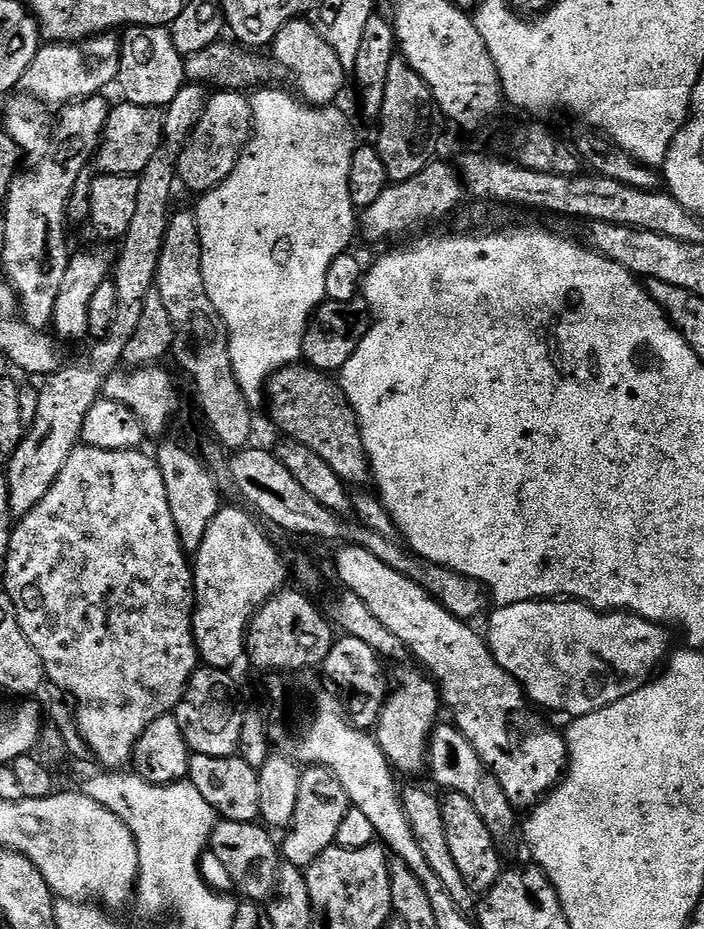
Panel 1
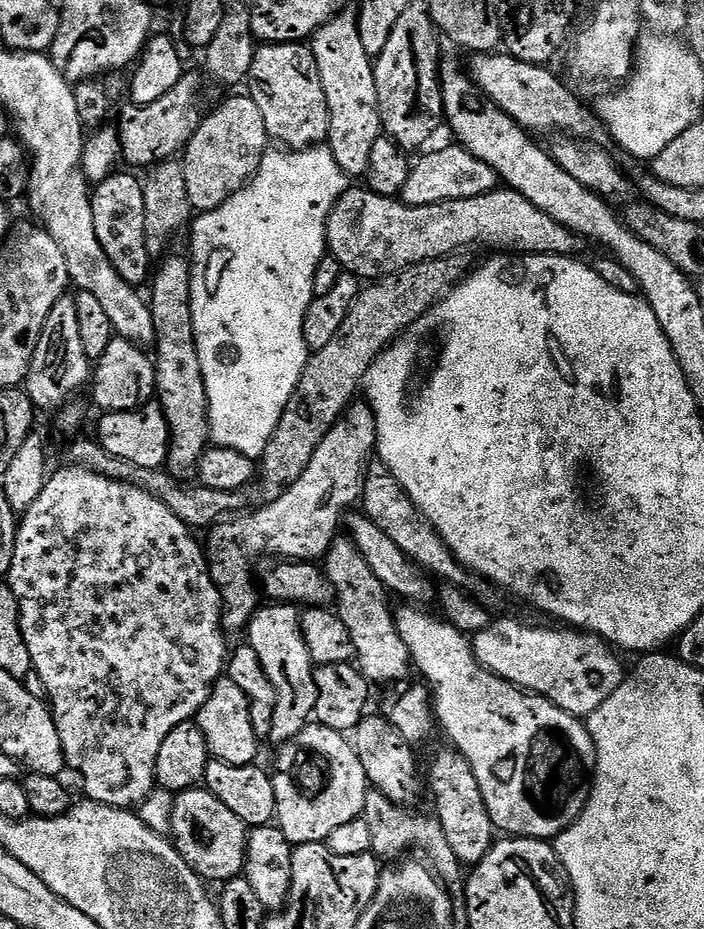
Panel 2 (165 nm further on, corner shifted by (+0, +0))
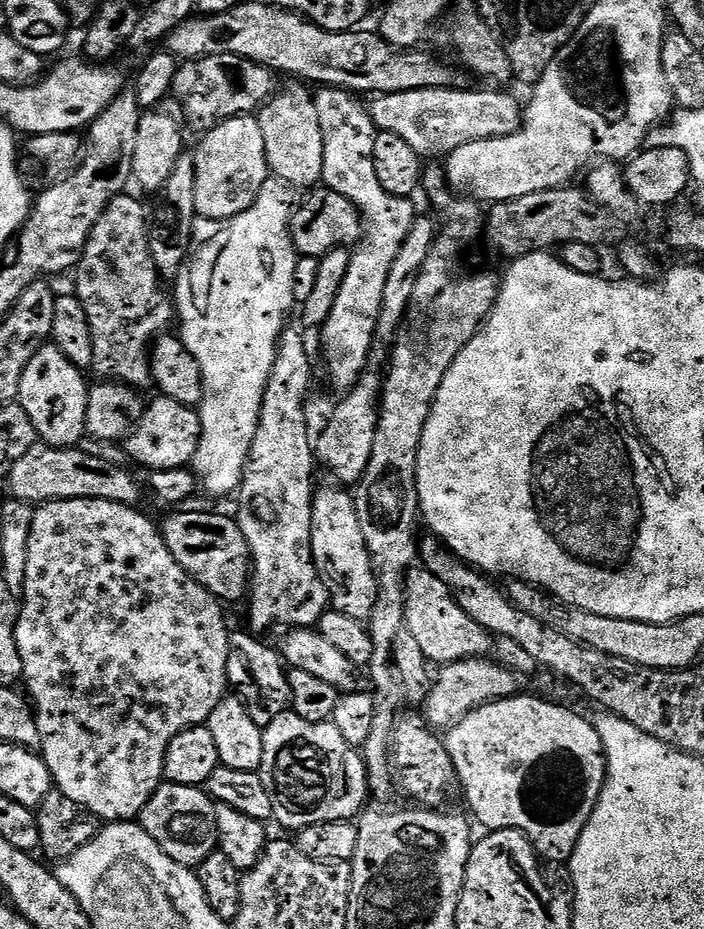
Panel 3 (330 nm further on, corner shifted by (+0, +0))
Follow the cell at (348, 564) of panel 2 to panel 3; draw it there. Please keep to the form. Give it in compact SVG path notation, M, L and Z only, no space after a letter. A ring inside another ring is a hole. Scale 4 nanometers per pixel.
M340 486L332 487L336 488L317 487L312 497L314 566L322 578L322 586L326 586L328 591L331 611L350 614L350 618L367 622L372 616L378 594L372 555L370 550L366 550L366 538L362 538L353 493Z

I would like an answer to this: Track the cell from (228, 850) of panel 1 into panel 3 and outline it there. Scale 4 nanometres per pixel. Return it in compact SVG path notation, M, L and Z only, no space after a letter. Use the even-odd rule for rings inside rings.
M161 783L160 789L153 794L150 802L140 812L138 823L144 827L146 834L158 842L158 846L174 862L196 870L210 854L217 851L218 822L216 821L217 805L203 787L191 788L181 784Z

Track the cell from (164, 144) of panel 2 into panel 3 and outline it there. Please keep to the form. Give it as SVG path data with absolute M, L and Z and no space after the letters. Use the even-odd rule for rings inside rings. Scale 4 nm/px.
M234 54L207 56L201 60L185 60L176 69L171 95L176 96L187 127L207 130L235 116L247 116L264 107L277 91L277 73L246 58Z

